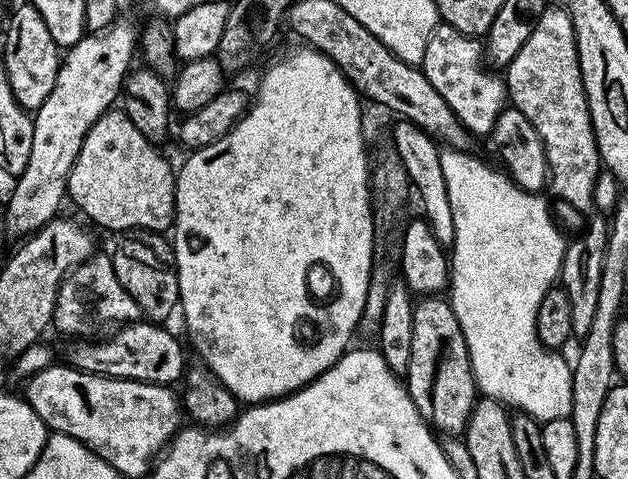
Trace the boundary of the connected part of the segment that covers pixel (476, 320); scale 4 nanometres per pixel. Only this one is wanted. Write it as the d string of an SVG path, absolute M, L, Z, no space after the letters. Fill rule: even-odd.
M441 149L439 153L439 166L443 169L443 181L447 181L447 201L451 201L451 218L455 220L455 237L451 248L451 266L449 268L449 286L447 298L453 306L455 317L459 321L459 329L463 333L463 341L467 341L467 353L469 364L473 370L473 379L477 382L478 392L482 396L498 399L508 408L516 409L520 414L530 415L538 423L555 421L556 419L568 419L571 413L571 377L573 368L570 360L561 356L562 352L557 349L545 347L539 341L535 329L535 313L539 313L539 305L543 302L545 294L558 282L565 248L566 236L561 236L559 228L553 224L553 215L549 212L549 203L544 199L544 194L525 191L517 186L516 182L504 170L496 171L493 167L485 167L481 159L476 159L475 154L468 151L455 151Z

